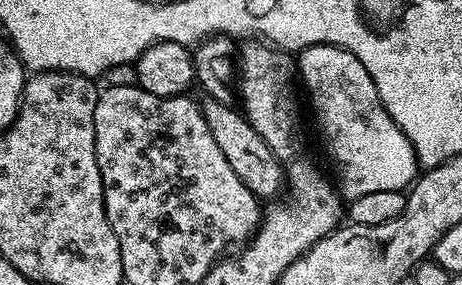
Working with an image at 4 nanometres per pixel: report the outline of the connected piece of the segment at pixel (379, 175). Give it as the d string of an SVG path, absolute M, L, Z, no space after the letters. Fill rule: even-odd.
M314 44L302 49L297 56L297 76L307 87L319 132L327 143L327 152L339 175L337 191L344 201L373 194L376 190L404 191L420 171L409 138L393 122L377 94L369 70L357 62L347 48L335 44Z

